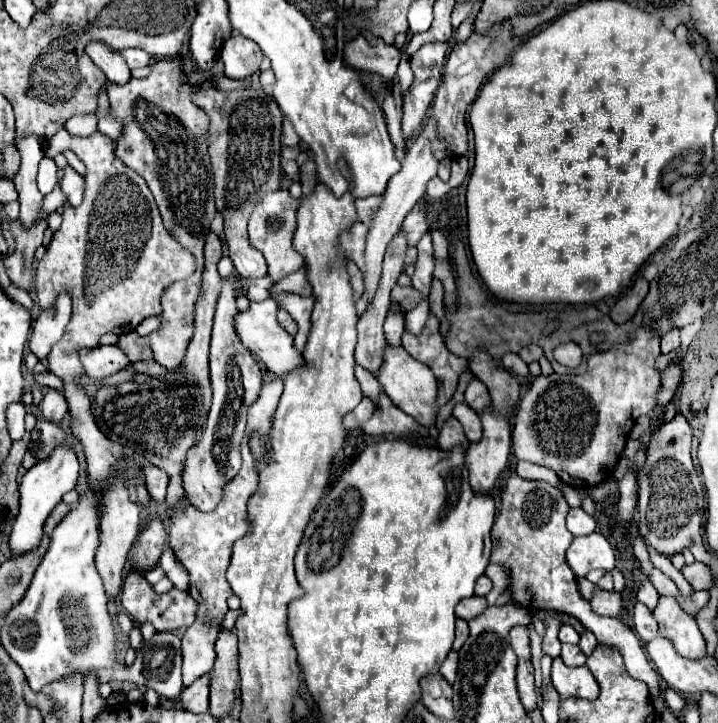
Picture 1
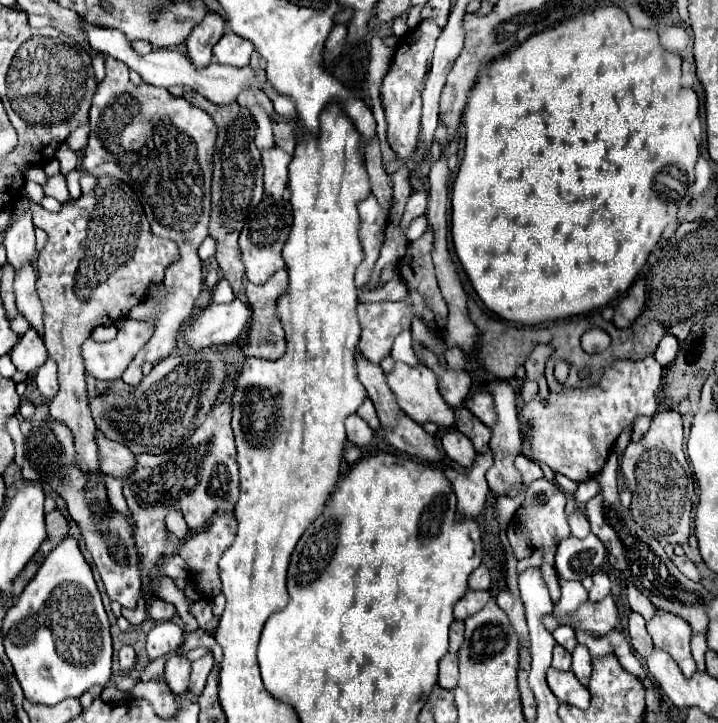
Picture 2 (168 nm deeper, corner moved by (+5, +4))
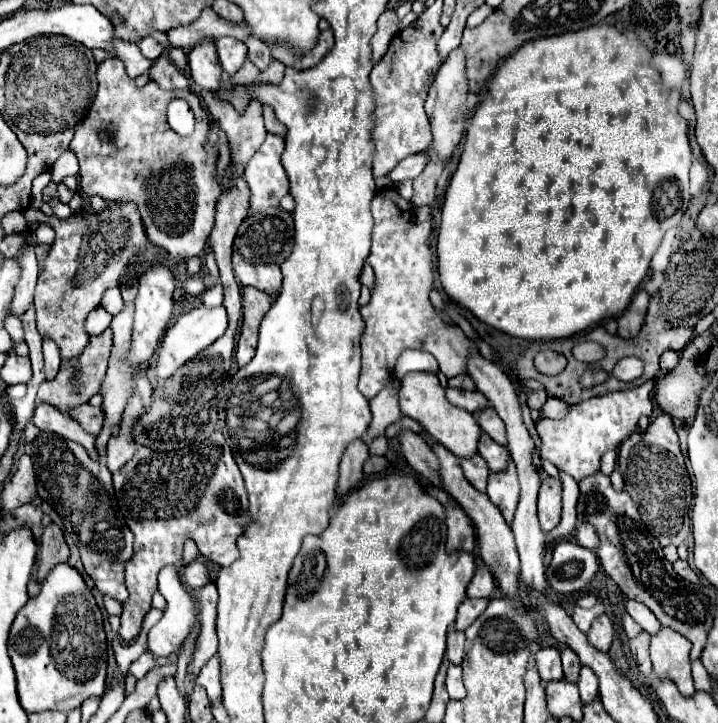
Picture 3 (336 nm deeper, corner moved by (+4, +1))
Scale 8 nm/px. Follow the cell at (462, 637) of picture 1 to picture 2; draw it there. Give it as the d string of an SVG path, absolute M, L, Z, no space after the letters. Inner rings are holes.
M454 621L450 625L450 653L458 653L464 639L464 621Z

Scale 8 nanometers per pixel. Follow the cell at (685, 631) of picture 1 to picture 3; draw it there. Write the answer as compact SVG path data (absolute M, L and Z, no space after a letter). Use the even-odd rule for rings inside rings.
M661 628L651 636L651 662L653 674L659 680L671 680L683 696L693 696L693 678L689 662L691 642L671 628Z

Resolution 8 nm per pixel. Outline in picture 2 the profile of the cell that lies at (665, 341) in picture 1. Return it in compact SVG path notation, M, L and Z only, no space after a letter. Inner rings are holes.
M664 335L664 339L660 341L654 357L656 357L658 363L662 363L666 367L668 363L674 361L676 353L678 353L678 339L674 335Z

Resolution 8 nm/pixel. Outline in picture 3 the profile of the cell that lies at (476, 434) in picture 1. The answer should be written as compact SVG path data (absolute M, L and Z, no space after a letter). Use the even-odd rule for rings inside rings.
M485 432L481 434L481 440L479 440L479 454L485 458L485 462L489 464L491 472L503 470L507 466L507 462L509 462L507 448L499 446L497 442L493 442Z

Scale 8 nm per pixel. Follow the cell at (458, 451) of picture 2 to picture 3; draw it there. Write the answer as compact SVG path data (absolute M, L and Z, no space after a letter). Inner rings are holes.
M475 454L475 456L467 458L467 460L461 460L461 468L463 468L463 472L465 472L465 478L467 478L479 492L485 492L485 486L487 486L489 474L491 474L487 462L485 462L479 454Z

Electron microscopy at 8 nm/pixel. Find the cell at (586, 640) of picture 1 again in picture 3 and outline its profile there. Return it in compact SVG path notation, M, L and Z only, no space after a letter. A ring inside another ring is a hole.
M587 666L581 668L581 678L579 678L579 694L581 694L581 700L585 704L593 702L593 698L599 696L599 686L597 686L597 676L593 674L593 670L589 670Z

